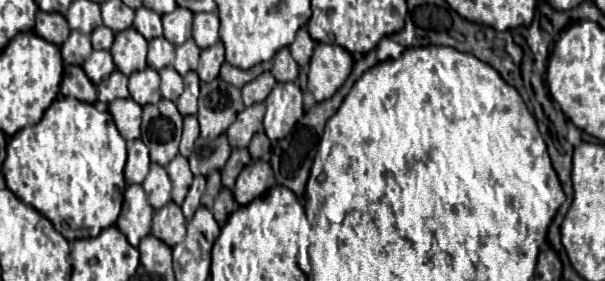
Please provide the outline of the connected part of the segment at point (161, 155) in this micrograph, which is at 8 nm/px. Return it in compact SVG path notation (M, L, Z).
M161 99L155 105L143 107L141 139L147 143L153 163L165 167L179 153L181 129L183 117L173 101Z

